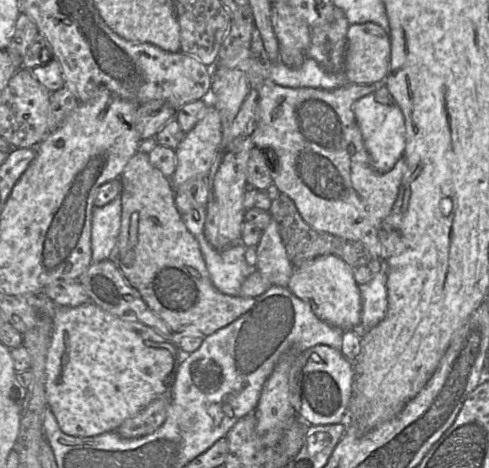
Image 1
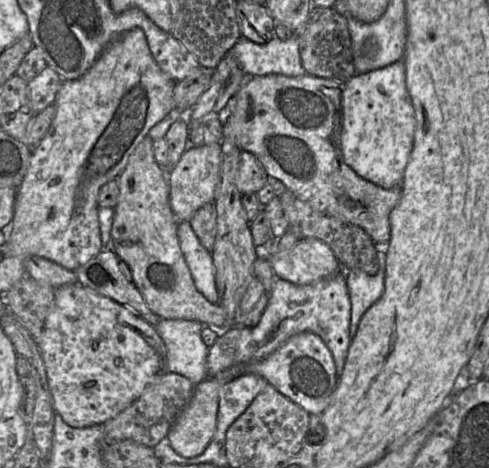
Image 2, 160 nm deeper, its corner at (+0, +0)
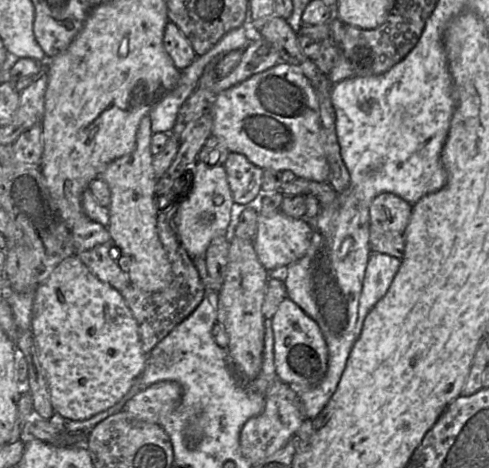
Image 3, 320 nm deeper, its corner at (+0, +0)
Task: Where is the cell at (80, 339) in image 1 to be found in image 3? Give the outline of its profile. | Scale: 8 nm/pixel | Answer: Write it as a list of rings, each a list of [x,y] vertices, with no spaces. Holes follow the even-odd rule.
[[[76,254],[62,260],[36,289],[31,331],[46,375],[54,413],[71,420],[86,420],[112,407],[145,368],[148,355],[142,350],[138,324],[120,291],[99,280]]]

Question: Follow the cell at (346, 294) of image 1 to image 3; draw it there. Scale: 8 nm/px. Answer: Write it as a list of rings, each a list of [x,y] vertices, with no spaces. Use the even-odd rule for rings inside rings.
[[[281,211],[273,216],[258,215],[256,235],[253,239],[254,250],[266,270],[289,266],[304,256],[310,246],[312,228],[306,219],[292,218]]]

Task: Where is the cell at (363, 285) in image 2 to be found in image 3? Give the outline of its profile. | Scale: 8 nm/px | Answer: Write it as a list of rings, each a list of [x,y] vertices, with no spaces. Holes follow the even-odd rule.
[[[383,253],[370,254],[359,298],[358,317],[354,329],[355,339],[362,332],[367,314],[387,293],[400,265],[401,260],[397,257]]]

